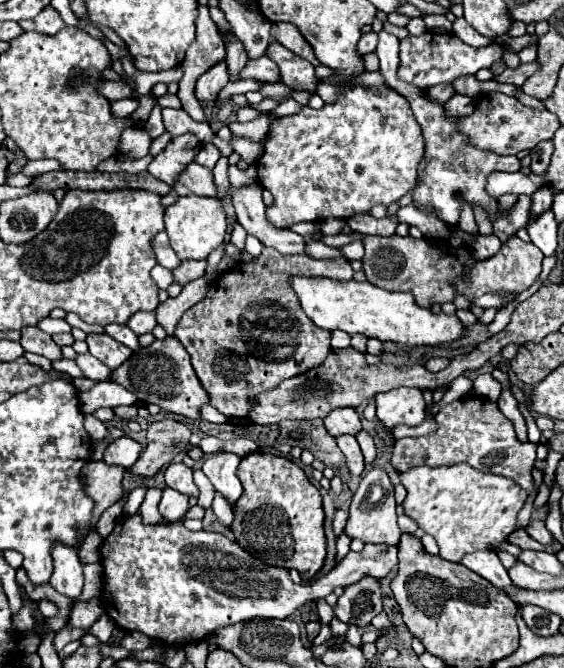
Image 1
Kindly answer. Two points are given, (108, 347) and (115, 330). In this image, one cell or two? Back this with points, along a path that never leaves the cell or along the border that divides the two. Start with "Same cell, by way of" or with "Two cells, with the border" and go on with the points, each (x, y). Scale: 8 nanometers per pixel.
Two cells, with the border (105, 333), (135, 351)

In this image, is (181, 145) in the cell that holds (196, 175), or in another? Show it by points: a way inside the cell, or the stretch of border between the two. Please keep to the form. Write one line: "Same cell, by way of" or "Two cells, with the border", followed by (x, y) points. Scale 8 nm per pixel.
Two cells, with the border (173, 187), (176, 178), (179, 176), (179, 173), (182, 173), (186, 169), (186, 166), (189, 166), (194, 161)

